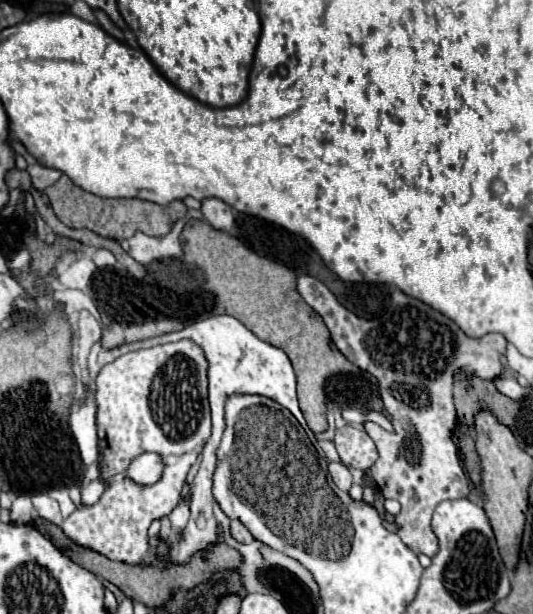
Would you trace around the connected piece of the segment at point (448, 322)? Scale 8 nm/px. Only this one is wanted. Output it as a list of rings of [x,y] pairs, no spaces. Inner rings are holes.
[[[310,275],[298,277],[298,293],[322,317],[338,351],[350,363],[378,379],[380,397],[386,411],[392,415],[395,432],[375,432],[369,421],[364,423],[364,429],[378,451],[378,459],[370,467],[370,475],[384,497],[396,499],[402,505],[402,511],[394,517],[400,539],[414,553],[432,557],[436,553],[436,537],[430,529],[434,507],[444,499],[458,499],[470,493],[470,481],[452,441],[456,425],[452,375],[462,369],[482,379],[496,379],[502,371],[498,355],[504,353],[506,347],[504,335],[488,333],[484,337],[468,337],[452,319],[400,289],[392,291],[392,299],[382,321],[356,317],[324,283]],[[409,437],[424,439],[424,461],[406,461],[403,453],[408,449]]]

